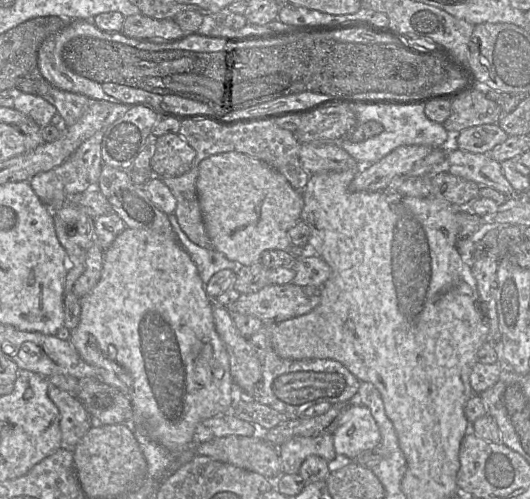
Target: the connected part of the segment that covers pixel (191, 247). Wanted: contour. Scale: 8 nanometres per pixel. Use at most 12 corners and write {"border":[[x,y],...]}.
{"border":[[175,214],[168,215],[178,242],[195,263],[206,285],[220,270],[237,272],[244,265],[231,261],[215,249],[193,243]]}

